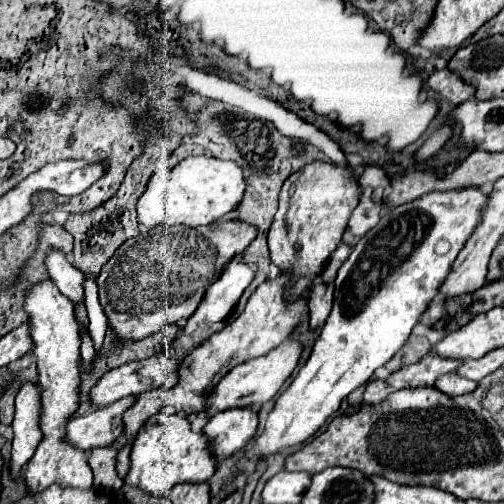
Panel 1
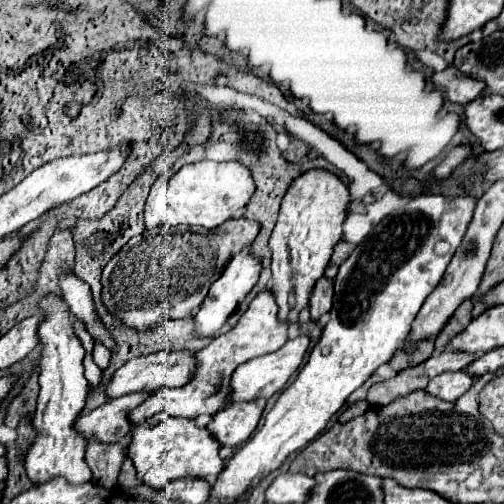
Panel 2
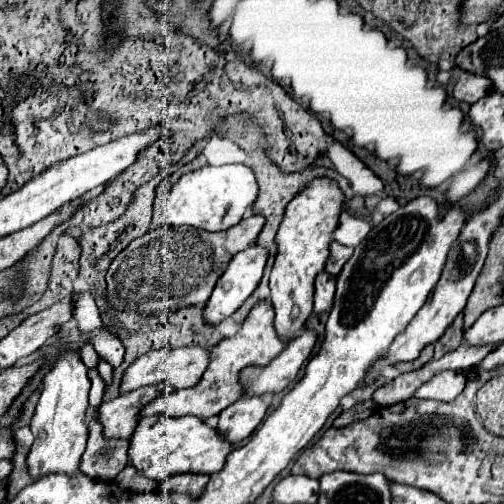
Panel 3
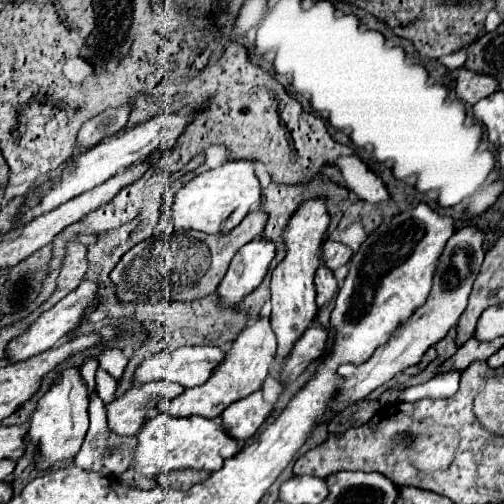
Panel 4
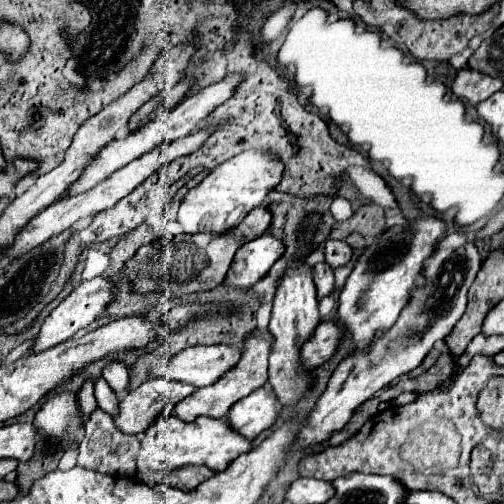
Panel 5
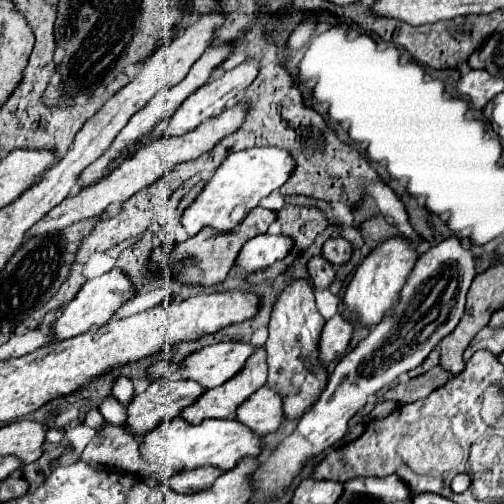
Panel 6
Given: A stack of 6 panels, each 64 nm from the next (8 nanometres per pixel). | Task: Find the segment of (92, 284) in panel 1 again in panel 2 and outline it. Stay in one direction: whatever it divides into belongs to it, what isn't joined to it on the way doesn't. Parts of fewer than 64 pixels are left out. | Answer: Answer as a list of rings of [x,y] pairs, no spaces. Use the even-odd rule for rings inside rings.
[[[96,344],[94,346],[94,354],[92,356],[94,356],[94,362],[98,364],[98,368],[106,370],[110,366],[110,352],[102,344]]]

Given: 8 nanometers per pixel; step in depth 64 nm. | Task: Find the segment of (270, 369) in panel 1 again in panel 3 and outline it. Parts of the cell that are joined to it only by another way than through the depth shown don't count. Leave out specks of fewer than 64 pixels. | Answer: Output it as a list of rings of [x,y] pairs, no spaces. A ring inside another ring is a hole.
[[[306,328],[298,338],[290,340],[284,350],[268,364],[268,368],[250,366],[242,372],[242,384],[248,388],[248,396],[262,396],[264,392],[284,390],[300,372],[316,346],[318,334]]]

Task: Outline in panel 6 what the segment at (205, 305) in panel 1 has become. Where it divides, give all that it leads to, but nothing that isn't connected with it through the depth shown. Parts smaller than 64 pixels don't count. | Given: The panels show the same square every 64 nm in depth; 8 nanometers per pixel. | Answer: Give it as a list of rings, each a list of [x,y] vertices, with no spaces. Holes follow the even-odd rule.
[[[260,234],[248,240],[236,260],[246,270],[246,276],[262,270],[276,260],[282,260],[292,250],[292,238],[284,234]]]

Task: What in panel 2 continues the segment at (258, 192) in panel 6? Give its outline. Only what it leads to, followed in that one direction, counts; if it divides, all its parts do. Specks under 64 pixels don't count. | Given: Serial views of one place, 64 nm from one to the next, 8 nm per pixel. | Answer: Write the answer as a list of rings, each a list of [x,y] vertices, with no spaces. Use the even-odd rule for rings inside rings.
[[[202,160],[196,164],[188,164],[180,168],[156,200],[154,216],[164,224],[188,224],[188,226],[204,226],[204,228],[218,228],[226,220],[242,210],[248,200],[252,198],[256,184],[248,172],[248,168],[240,162],[212,162]]]

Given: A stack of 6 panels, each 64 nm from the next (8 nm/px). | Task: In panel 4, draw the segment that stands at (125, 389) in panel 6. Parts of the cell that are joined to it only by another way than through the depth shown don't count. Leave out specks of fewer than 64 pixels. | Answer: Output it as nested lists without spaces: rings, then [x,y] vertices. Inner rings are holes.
[[[100,348],[100,368],[114,376],[118,382],[124,374],[128,358],[122,354],[120,348]]]

